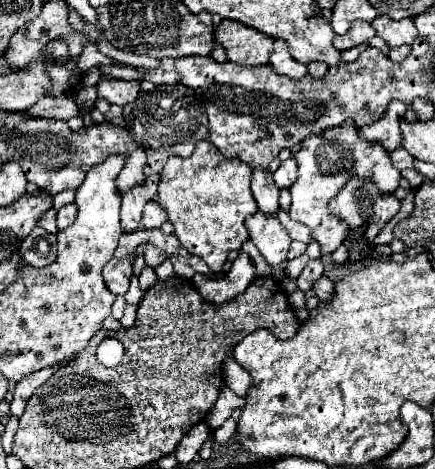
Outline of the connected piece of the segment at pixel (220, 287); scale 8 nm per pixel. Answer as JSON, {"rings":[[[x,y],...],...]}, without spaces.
{"rings":[[[241,251],[239,257],[233,261],[231,271],[225,277],[213,279],[203,273],[195,273],[193,285],[199,289],[199,293],[203,295],[203,299],[207,303],[221,305],[221,303],[233,299],[233,295],[241,293],[253,279],[255,279],[255,263],[251,261],[251,257],[247,253]]]}

